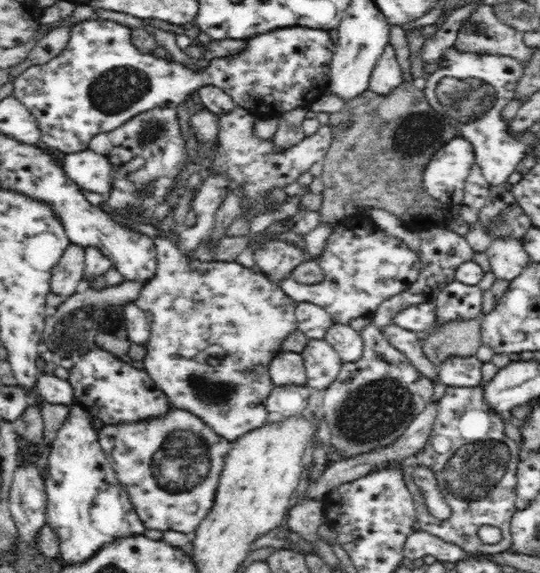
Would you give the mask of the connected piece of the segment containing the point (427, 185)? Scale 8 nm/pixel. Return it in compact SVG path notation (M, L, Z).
M459 136L439 148L422 173L422 186L440 204L461 204L464 182L475 164L473 145Z

